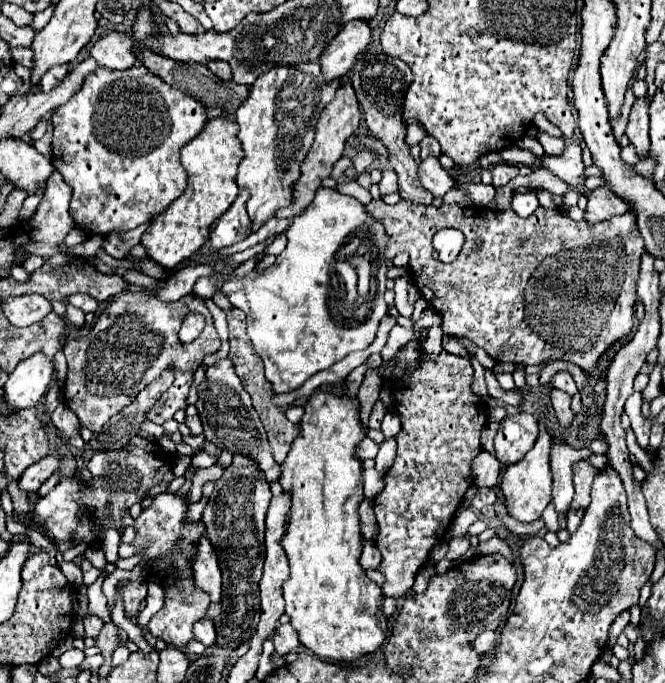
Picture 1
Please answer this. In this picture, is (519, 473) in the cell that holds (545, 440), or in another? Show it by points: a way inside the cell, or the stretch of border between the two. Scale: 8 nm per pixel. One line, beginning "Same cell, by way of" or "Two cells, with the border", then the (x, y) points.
Same cell, by way of (527, 475)

